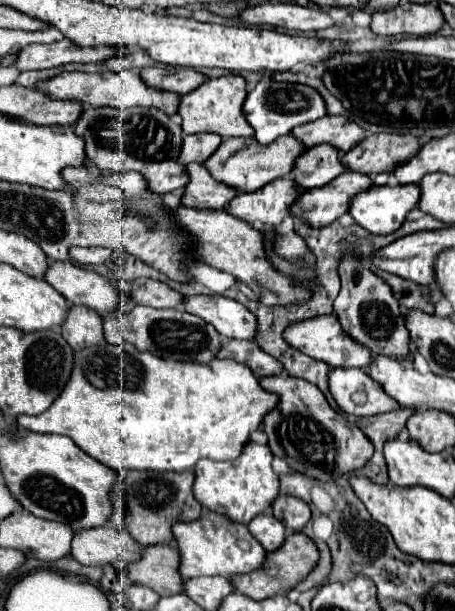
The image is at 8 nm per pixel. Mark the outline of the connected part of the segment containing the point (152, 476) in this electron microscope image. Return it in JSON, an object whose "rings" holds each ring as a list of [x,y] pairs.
{"rings":[[[129,470],[119,472],[117,486],[113,488],[113,502],[115,502],[115,514],[111,516],[111,522],[127,532],[135,542],[141,546],[149,544],[161,544],[171,542],[173,522],[191,522],[199,518],[201,504],[193,496],[193,472],[153,472],[153,470]]]}

